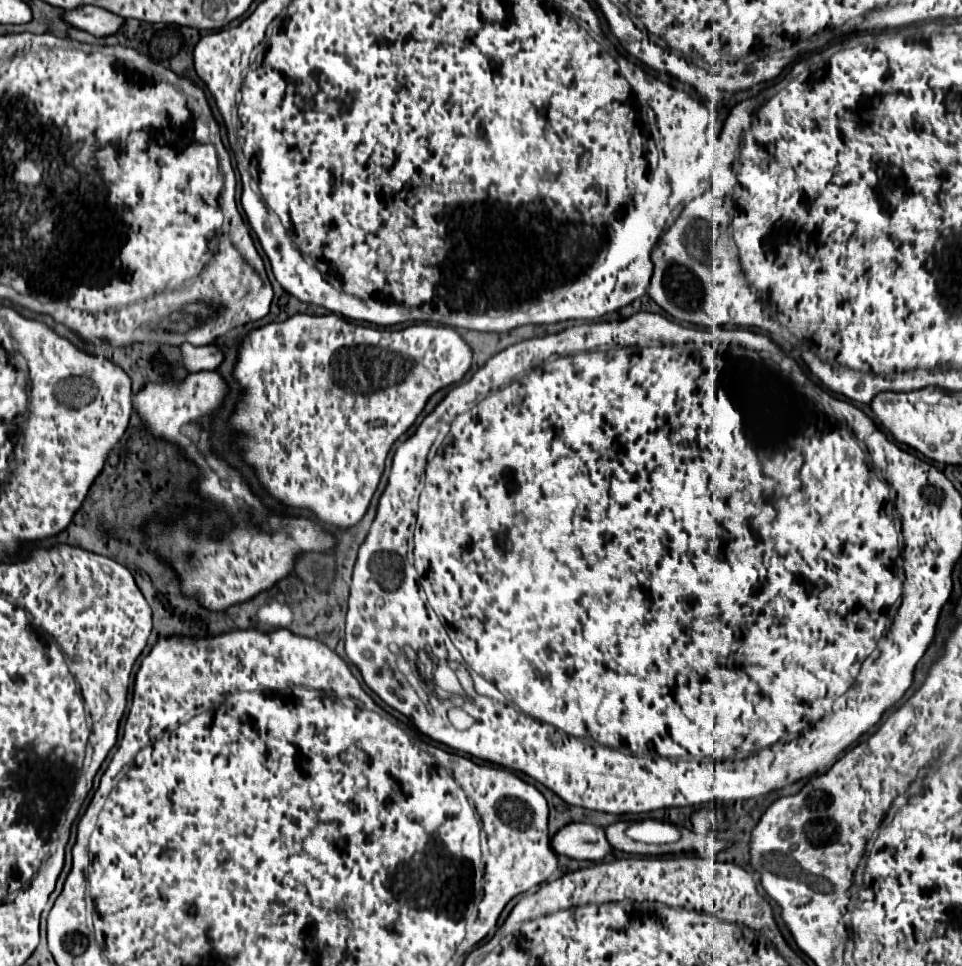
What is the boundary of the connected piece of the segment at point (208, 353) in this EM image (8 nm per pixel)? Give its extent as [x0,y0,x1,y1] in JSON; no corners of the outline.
[180,343,222,373]

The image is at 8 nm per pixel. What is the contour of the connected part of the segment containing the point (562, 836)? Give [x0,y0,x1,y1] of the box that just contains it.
[552,823,612,861]

